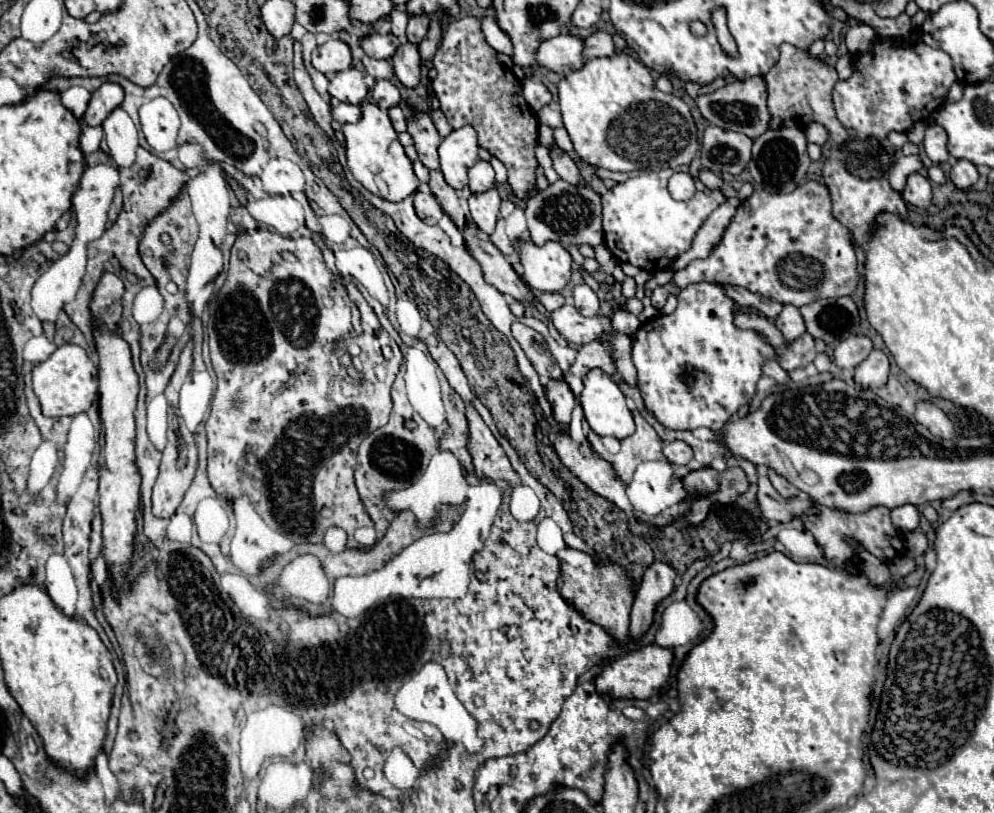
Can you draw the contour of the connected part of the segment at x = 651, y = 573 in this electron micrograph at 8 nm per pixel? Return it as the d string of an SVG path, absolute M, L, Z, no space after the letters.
M656 561L646 569L638 585L634 607L630 613L632 639L638 639L642 633L646 633L646 629L652 623L656 603L660 603L664 597L668 597L674 591L674 579L676 579L676 569L670 563Z

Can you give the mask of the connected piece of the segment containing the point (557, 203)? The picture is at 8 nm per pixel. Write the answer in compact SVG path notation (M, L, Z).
M564 179L550 183L542 191L532 191L526 199L526 221L534 245L556 241L562 245L598 247L604 241L602 229L602 195L586 183L570 185Z

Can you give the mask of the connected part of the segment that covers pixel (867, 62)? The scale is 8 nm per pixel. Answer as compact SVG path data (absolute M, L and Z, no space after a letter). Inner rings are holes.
M878 37L870 51L856 55L852 77L846 81L838 81L834 85L834 109L840 123L846 129L854 129L860 137L886 137L894 131L908 131L916 121L928 121L936 109L946 101L950 85L956 81L956 73L952 69L952 59L942 49L932 49L924 43L906 43L904 39Z

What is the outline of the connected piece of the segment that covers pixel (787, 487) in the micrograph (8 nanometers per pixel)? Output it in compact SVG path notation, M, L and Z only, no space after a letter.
M770 469L770 471L768 471L768 477L770 477L770 483L774 485L774 489L776 489L782 497L790 499L790 497L796 497L796 495L798 495L798 489L796 489L788 479L780 477L774 469Z

